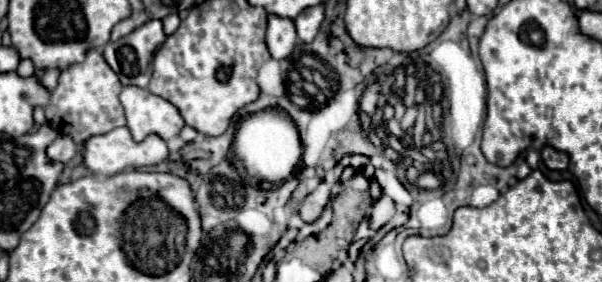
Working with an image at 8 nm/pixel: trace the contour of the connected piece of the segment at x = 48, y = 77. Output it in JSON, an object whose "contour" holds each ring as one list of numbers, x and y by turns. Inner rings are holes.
{"contour":[[37,70,35,74,37,74,37,78,39,78,39,82,43,84,43,88,45,88,45,90,53,92,53,90,57,88,57,78,59,78,59,70,47,70,47,72,41,72,41,70]]}

